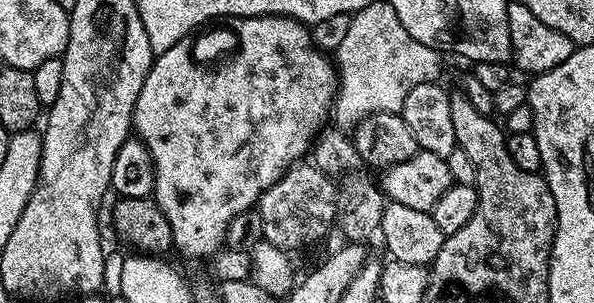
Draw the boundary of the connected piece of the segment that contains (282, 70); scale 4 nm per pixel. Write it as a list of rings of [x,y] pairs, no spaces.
[[[241,16],[237,20],[238,47],[226,58],[216,63],[199,63],[192,56],[190,39],[169,46],[169,50],[158,53],[152,59],[151,69],[145,78],[145,86],[141,86],[141,94],[137,94],[133,128],[138,139],[146,144],[155,163],[155,191],[153,199],[171,227],[171,239],[176,249],[180,248],[187,256],[214,257],[224,247],[227,227],[237,214],[255,208],[263,192],[283,176],[292,164],[302,161],[312,151],[313,138],[328,123],[335,105],[336,92],[339,90],[339,75],[332,57],[323,49],[315,47],[311,40],[311,28],[302,20],[294,20],[291,16]]]

